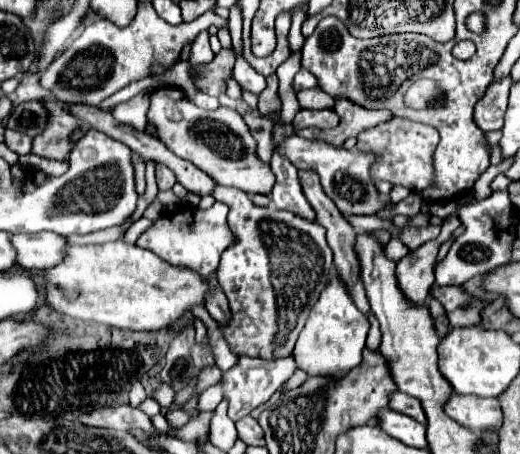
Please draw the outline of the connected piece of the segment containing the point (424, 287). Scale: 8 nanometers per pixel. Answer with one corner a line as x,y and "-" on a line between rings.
451,215
443,221
441,233
435,240
429,240
417,250
411,250
407,256
403,256
397,262
399,288
413,304
425,304
429,296
429,288
435,284
433,268
437,262
439,246
447,241
460,225
458,217

